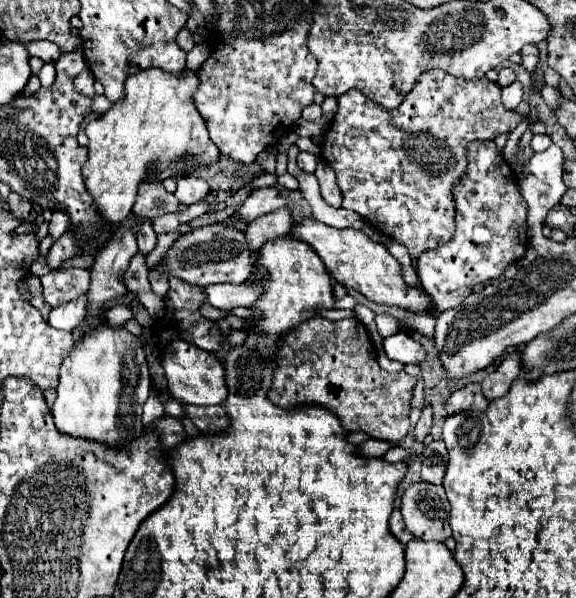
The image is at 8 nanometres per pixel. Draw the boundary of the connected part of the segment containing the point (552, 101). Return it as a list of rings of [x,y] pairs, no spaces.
[[[544,85],[544,89],[541,90],[541,95],[544,97],[544,101],[550,109],[556,110],[558,105],[560,105],[560,93],[558,93],[556,87]]]

